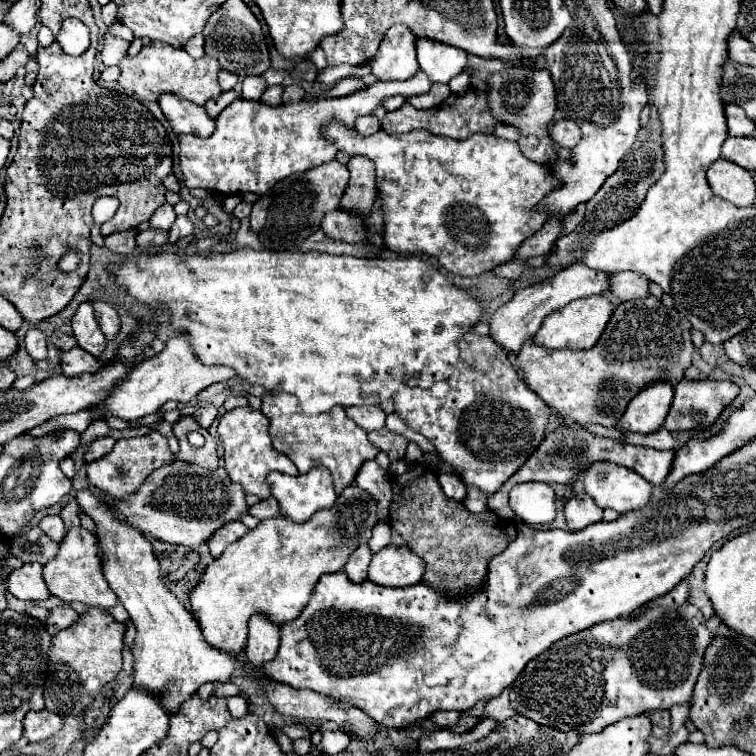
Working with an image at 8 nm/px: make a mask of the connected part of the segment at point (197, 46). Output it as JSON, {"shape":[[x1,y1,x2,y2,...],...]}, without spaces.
{"shape":[[202,34,192,36,192,38,186,42,184,50,186,50,192,58,202,58,202,56,204,56,204,36,202,36]]}

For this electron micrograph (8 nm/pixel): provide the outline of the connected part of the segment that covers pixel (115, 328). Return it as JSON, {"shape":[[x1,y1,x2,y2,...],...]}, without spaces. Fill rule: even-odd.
{"shape":[[94,300,94,312,96,312,96,320,100,324,100,330,104,332,106,340,114,340,120,332,120,316,114,310,112,304,104,302,104,300]]}

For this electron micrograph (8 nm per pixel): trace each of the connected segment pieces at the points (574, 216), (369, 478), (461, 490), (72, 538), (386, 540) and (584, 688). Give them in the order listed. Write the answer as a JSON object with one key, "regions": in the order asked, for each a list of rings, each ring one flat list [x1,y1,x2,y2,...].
{"regions":[[[586,203,579,204,576,207,576,212,573,212,572,214,568,215,563,223,563,231,561,233,561,236,565,236,569,233,571,233,577,225,583,220,584,214,585,214,585,205]],[[368,460,360,468,360,472,356,476,356,486,366,490,380,504,378,518,380,520,388,520,388,508,390,508,390,502,392,502,390,478,388,478,388,474,382,468,378,468,378,464,374,460]],[[440,474,440,486,442,486,444,494,450,499,462,502,466,498,466,487,457,476]],[[76,526,66,532,66,536,60,542,60,550,56,558,44,564,42,570,44,582,52,596,64,600,64,602,82,602,86,606,100,606,100,608,112,608,118,598,108,586,104,574,102,574,102,560,100,560,100,546,98,538,90,534,86,528]],[[379,521,372,529,372,537,368,542,372,553,380,551,391,542,392,528,390,524]],[[688,602,684,606,680,606,680,610,660,610,660,606,658,606,656,610,648,610,648,614,640,614,640,618,636,618,636,612,626,614,622,618,590,626,588,630,582,630,580,634,572,634,572,636,564,638,564,642,556,642,556,646,552,646,552,650,546,650,544,654,536,656,532,662,528,662,528,666,520,672,520,678,516,678,516,682,510,686,510,702,512,702,512,706,518,714,528,716,530,720,534,720,542,726,550,726,550,728,556,728,560,732,570,732,572,730,576,734,600,732,604,726,610,726,612,722,618,722,620,718,626,718,626,716,646,714,646,712,652,712,652,710,670,710,672,706,688,704,692,700,692,690,694,690,694,684,700,676,704,652,706,652,710,642,712,642,712,634,706,628,706,618,702,616,702,612,698,608,694,608]]]}

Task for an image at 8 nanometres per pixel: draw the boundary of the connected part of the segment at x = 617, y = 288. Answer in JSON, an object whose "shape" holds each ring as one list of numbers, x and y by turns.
{"shape":[[618,272,612,274,612,294,620,300,638,300,650,296,650,280,644,274,636,272]]}

